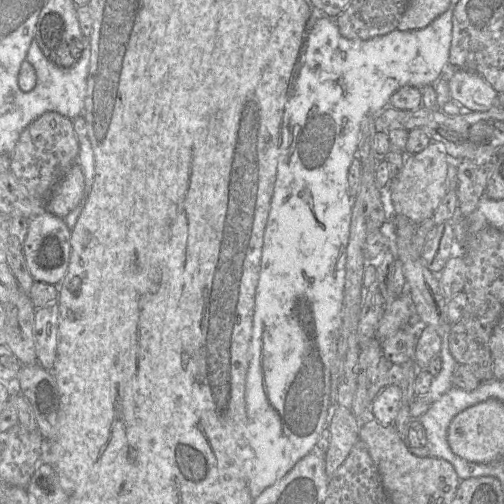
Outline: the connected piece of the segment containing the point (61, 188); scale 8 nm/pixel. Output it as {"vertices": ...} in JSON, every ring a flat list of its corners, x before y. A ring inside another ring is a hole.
{"vertices":[[75,163,54,188,46,204,46,211,65,218,83,199,85,177,81,167]]}

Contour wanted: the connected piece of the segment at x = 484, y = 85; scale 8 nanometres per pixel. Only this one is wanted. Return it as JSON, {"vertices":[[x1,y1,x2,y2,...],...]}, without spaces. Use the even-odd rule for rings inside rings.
{"vertices":[[450,69,448,86,451,100,469,111,485,112,500,106,499,94,479,74]]}

